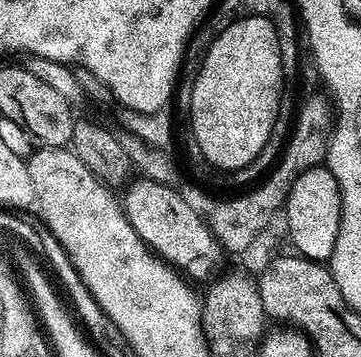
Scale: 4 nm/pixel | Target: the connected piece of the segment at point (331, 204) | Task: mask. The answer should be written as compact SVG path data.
M319 165L308 169L304 173L300 173L300 177L296 177L296 181L292 185L292 193L288 193L288 201L284 208L284 219L286 215L286 227L290 230L290 239L294 242L293 250L297 254L301 255L303 259L313 259L315 261L328 261L334 256L334 250L336 249L336 237L342 232L342 190L340 185L336 181L336 177L332 172L330 172L329 167L325 165Z

